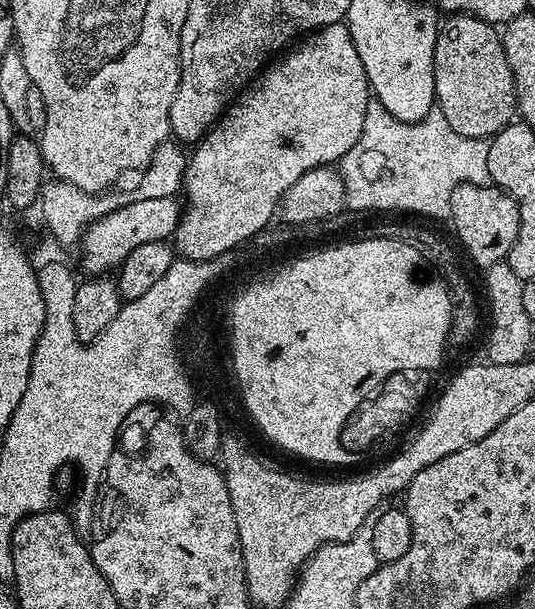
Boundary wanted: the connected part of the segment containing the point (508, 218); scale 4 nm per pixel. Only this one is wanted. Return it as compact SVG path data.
M493 184L458 185L452 191L449 220L454 220L458 241L479 267L494 265L509 258L510 248L518 234L518 204Z

